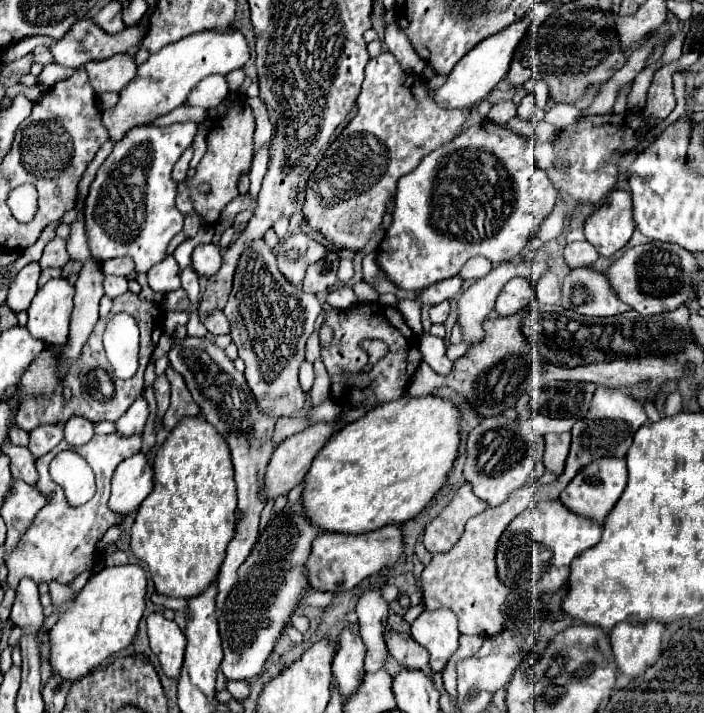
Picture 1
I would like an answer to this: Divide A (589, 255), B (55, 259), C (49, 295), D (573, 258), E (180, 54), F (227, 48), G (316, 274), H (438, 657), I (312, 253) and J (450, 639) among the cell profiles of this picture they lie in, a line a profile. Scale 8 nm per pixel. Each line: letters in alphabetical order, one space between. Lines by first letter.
A D
B
C
E F
G
H J
I

